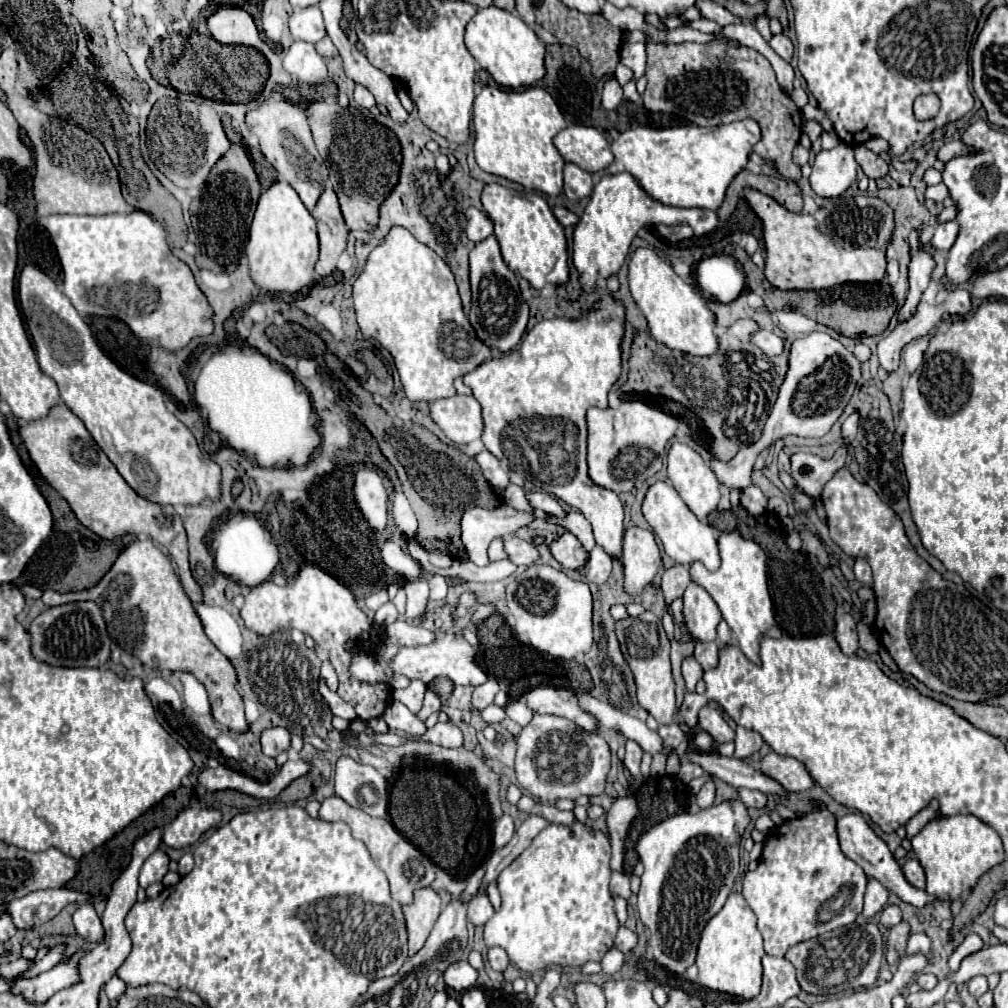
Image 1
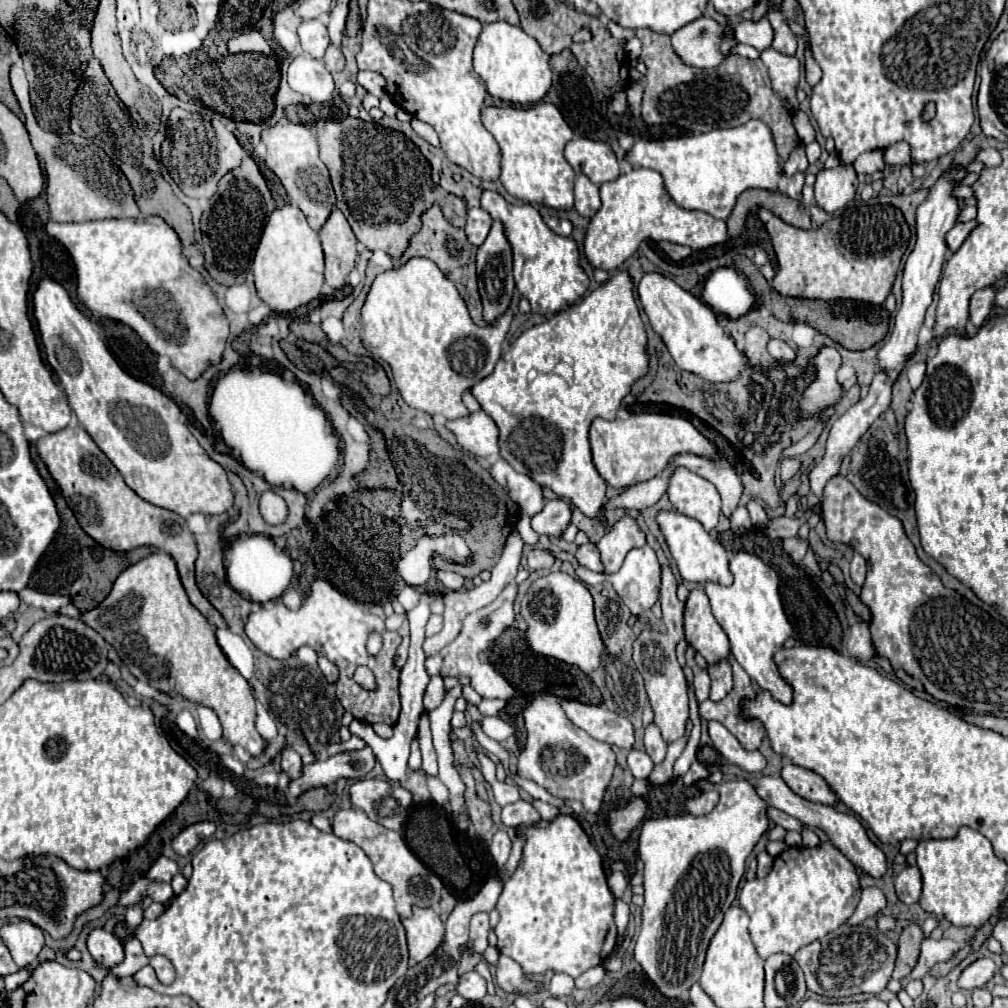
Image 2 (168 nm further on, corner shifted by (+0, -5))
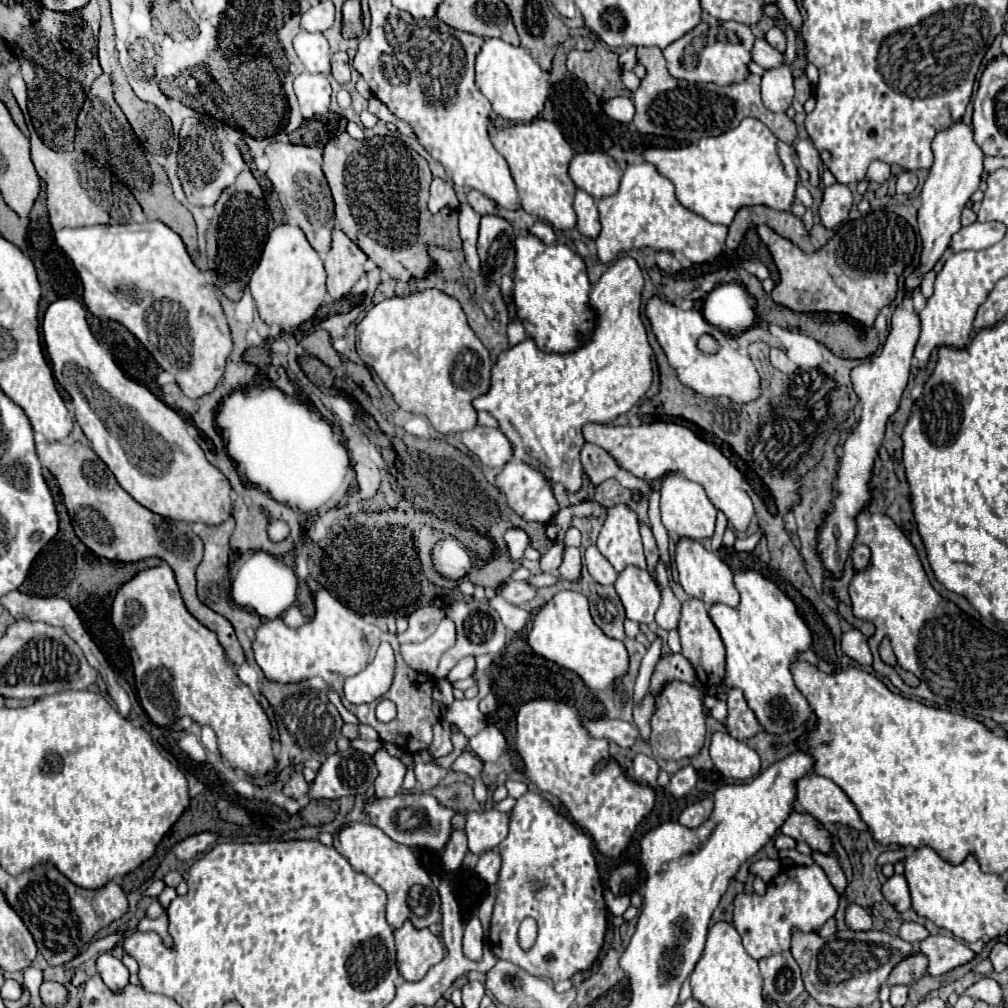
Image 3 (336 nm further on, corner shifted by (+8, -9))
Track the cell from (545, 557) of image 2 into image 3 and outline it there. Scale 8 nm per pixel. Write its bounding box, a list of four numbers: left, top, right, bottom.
[541,542,565,572]

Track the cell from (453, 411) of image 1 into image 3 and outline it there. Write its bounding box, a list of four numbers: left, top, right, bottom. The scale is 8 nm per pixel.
[461,426,511,468]

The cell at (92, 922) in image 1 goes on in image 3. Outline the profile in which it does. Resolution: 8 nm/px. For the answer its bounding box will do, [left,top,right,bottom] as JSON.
[97,954,129,992]

